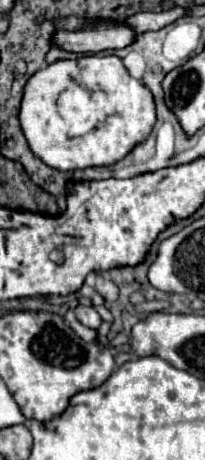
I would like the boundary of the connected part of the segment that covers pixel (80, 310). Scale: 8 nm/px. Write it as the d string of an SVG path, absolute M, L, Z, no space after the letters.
M76 306L76 318L84 324L84 326L88 326L88 328L98 328L100 326L100 316L98 316L98 312L92 308L92 306Z

